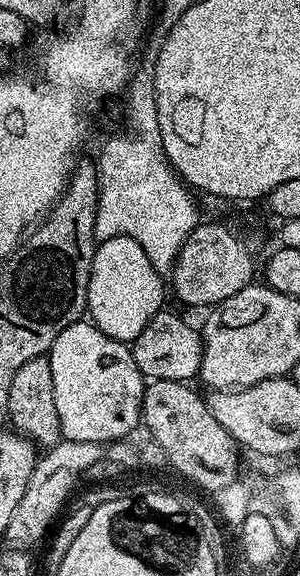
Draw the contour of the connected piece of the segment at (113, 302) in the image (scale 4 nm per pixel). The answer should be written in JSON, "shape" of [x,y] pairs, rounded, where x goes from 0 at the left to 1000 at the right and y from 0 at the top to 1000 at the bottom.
{"shape":[[[390,410],[333,418],[313,432],[303,486],[293,488],[293,550],[360,587],[440,595],[547,533],[557,500],[543,490],[540,477],[457,417]]]}

